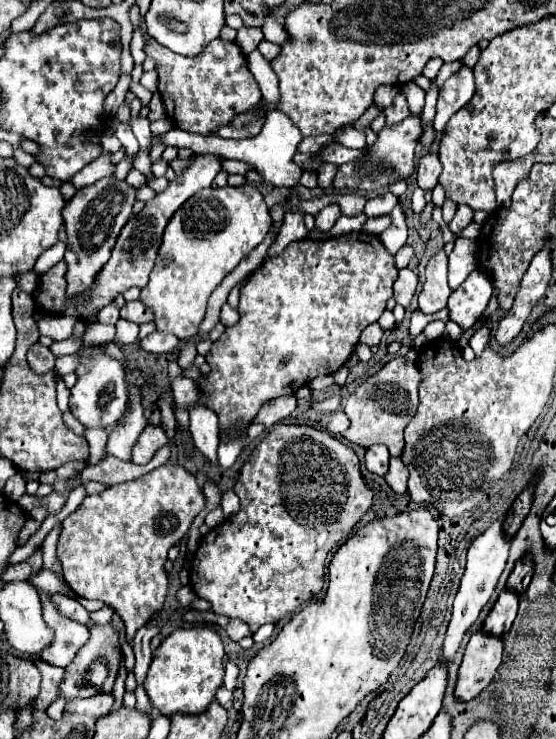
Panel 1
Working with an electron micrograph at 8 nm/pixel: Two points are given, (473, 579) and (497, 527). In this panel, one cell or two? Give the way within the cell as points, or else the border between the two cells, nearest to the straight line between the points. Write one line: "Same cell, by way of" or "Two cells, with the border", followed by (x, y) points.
Same cell, by way of (480, 553)

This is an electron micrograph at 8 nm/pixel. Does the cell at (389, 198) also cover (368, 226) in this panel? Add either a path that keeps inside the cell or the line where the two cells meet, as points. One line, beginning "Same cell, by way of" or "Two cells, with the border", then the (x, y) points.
Two cells, with the border (369, 218), (390, 215)

